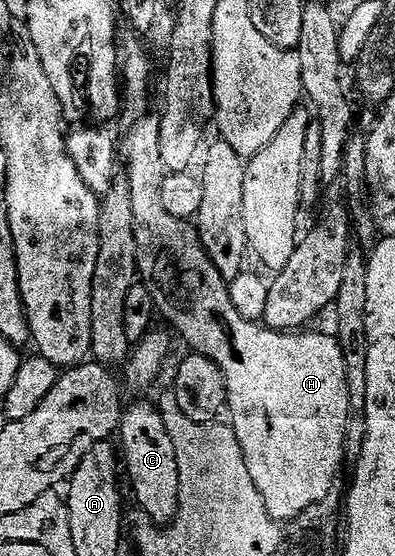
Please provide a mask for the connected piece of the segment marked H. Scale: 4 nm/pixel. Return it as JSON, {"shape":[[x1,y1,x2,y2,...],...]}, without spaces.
{"shape":[[123,39,120,44,120,88,124,93,124,116,126,112,126,160,130,163,125,175,130,182,132,190,132,216,134,218,134,229,136,230,136,246,138,247,138,274,141,283,145,284,146,289,152,294,154,307,159,313,162,312,170,319,169,327,175,333,179,332,188,343,191,344,193,351,200,356,206,356,212,362,216,362,222,373,226,375,226,402,228,405,229,423,234,429,236,438,240,442,240,450,244,450,244,462,248,462,248,474,252,474,252,482,256,482,256,490,260,490,260,498,264,498,264,506,268,506,268,514,272,514,274,520,289,522,297,520,298,515,308,506,316,506,316,502,324,502,330,492,335,491,338,480,338,471,346,460,346,432,352,427,350,423,350,395,348,394,348,374,346,373,346,363,342,347,338,344,337,335,330,334,325,336,322,332,310,332,314,330,295,330,292,332,277,332,275,328,267,328,265,323,256,320,246,320,232,306,230,289,228,282,216,270,216,266,208,258,206,251,202,249,202,239,198,237,197,227,191,221,181,220,164,208,164,198,162,197,162,183,166,181,168,169,162,155,160,154,160,126,161,119,157,115,150,113,150,60,146,57,146,52,142,49,141,39]]}

